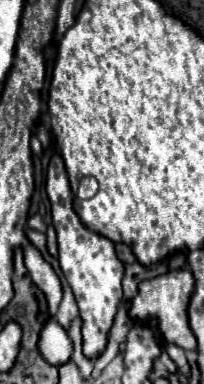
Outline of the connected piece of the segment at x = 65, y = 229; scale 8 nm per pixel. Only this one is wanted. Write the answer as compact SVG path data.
M54 154L48 166L48 176L46 176L46 192L50 204L52 204L52 222L58 234L58 262L60 268L74 292L76 304L80 308L80 318L82 318L82 352L86 358L96 360L108 344L108 332L114 324L114 316L118 312L120 300L122 300L122 276L124 276L124 264L116 258L114 244L88 230L78 214L74 212L74 194L68 184L68 174L64 160Z

